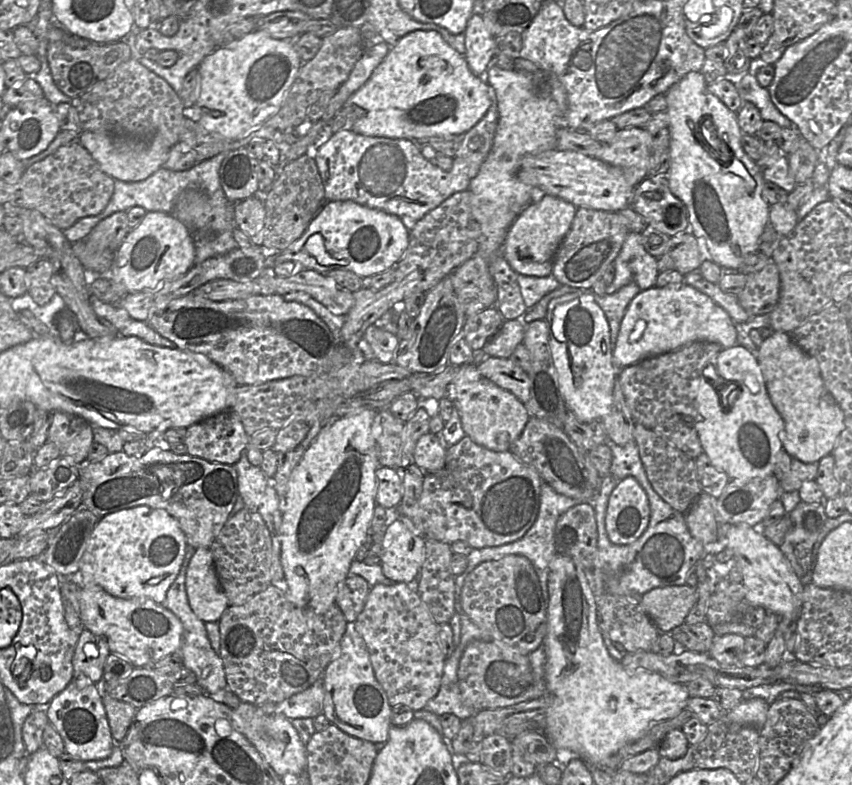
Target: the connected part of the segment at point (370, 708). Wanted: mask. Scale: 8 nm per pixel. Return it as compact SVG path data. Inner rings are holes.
M351 625L340 641L336 656L324 670L322 681L325 689L322 713L330 723L373 744L388 740L392 706L375 677L364 640Z

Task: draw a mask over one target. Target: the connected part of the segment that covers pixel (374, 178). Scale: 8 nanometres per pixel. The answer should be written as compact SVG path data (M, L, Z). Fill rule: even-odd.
M492 102L481 120L463 135L449 171L442 170L434 162L426 159L411 140L365 136L352 130L341 129L318 149L314 158L324 185L325 198L328 201L350 200L362 206L395 215L410 231L419 220L451 195L468 190L471 180L478 174L491 150L497 123L498 108L496 102Z

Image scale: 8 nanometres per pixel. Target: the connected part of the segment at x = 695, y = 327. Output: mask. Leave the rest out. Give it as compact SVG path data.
M685 282L669 284L664 287L651 287L641 290L630 302L623 317L617 342L614 347L614 363L625 368L647 358L674 351L693 342L717 343L723 348L737 345L735 322L728 312L709 296Z

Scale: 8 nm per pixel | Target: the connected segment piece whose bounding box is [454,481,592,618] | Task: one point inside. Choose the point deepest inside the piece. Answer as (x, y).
(537, 544)

